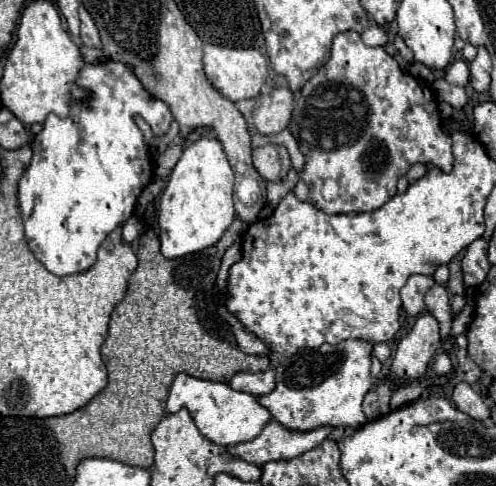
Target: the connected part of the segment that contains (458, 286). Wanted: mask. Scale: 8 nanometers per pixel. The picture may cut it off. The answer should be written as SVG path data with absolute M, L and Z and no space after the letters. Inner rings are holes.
M464 250L458 252L452 260L450 260L450 280L448 280L448 290L452 294L464 294L464 282L462 282L462 270L460 270L460 262L464 258Z

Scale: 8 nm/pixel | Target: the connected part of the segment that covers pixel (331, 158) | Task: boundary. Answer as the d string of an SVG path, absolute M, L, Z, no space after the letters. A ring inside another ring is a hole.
M354 30L342 32L334 38L330 60L300 90L294 104L290 132L298 140L300 152L306 156L306 166L294 194L326 214L372 212L380 208L396 194L398 178L416 162L434 164L446 174L452 172L452 140L440 128L438 104L432 90L426 84L420 84L414 76L402 72L398 62L386 54L382 46L366 46ZM330 178L340 186L340 194L334 200L322 196L322 186Z

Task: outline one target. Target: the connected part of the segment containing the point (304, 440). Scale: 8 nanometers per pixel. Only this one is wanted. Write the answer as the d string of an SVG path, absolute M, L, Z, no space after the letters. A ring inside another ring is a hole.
M272 420L262 430L260 436L232 446L232 448L228 448L228 452L240 456L242 460L246 460L250 464L264 466L270 460L296 458L296 456L316 448L322 440L328 438L328 434L332 430L334 430L332 426L322 426L322 428L308 430L308 432L296 432L296 430L290 430L282 424L278 424L276 420Z

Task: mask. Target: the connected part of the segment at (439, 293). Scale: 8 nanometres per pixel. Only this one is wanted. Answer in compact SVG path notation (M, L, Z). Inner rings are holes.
M434 284L426 294L426 308L438 320L440 336L446 338L450 332L450 322L452 322L452 308L450 308L448 290L440 284Z

